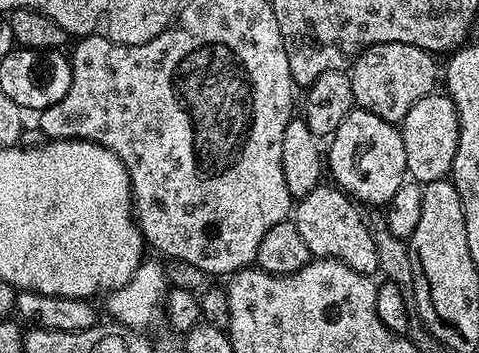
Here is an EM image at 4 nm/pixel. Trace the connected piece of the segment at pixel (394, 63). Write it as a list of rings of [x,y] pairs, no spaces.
[[[378,43],[367,47],[349,68],[351,84],[353,85],[353,97],[356,108],[373,113],[385,121],[396,125],[402,124],[405,113],[421,101],[421,97],[432,94],[436,90],[435,78],[440,78],[441,67],[435,64],[436,56],[432,52],[421,49],[417,45],[405,45],[404,43]]]

